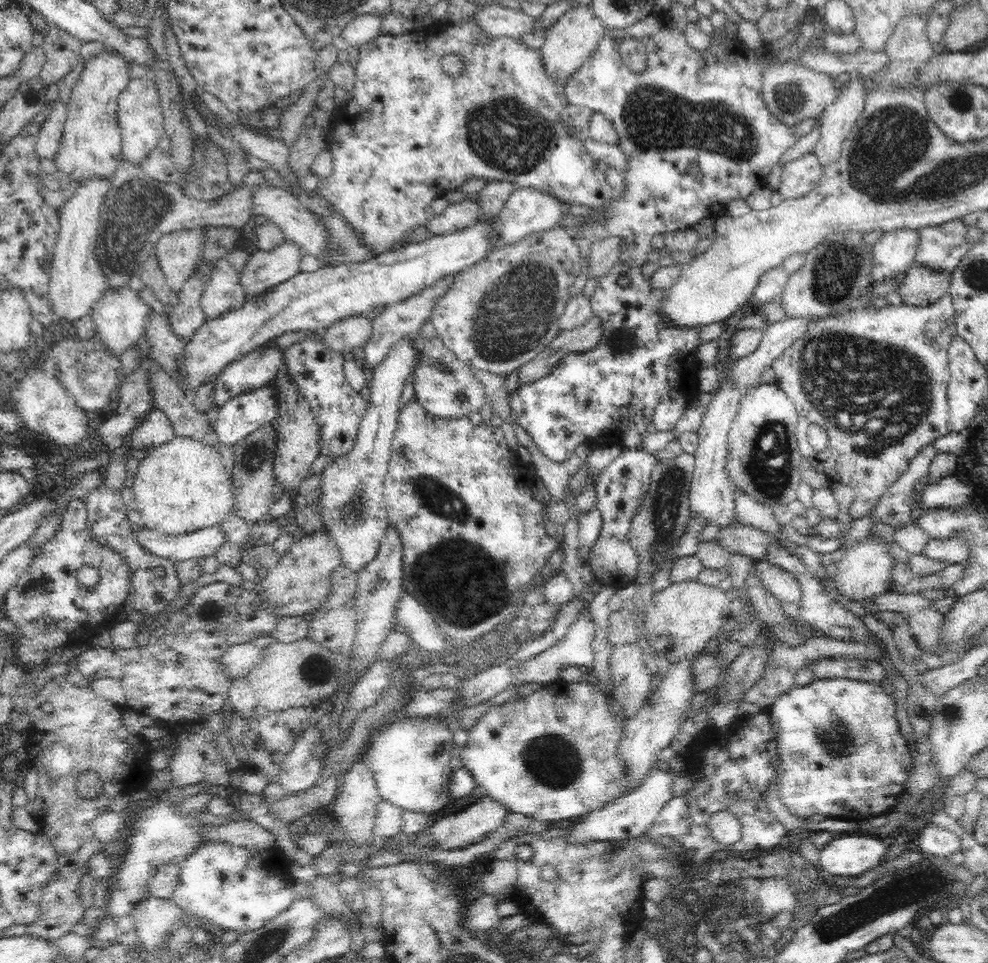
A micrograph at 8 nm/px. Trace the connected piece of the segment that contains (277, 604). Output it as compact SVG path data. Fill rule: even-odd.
M320 529L306 534L297 542L292 541L290 550L280 557L278 564L256 585L256 593L262 605L266 606L268 612L275 614L277 620L314 613L330 594L330 578L340 565L342 561L338 545L328 531Z

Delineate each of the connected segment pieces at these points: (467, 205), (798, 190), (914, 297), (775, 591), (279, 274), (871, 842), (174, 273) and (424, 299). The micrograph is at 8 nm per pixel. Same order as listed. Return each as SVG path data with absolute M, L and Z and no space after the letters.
M472 197L458 203L446 206L440 215L434 215L425 228L434 236L448 235L475 223L476 219L483 216L481 206Z
M814 152L787 162L782 169L778 192L783 200L806 196L820 182L823 173L823 166L816 160Z
M914 261L896 288L902 304L922 306L938 302L949 292L951 276L944 271L936 271Z
M766 557L759 558L754 563L756 575L758 575L766 590L769 590L781 603L799 604L801 601L801 586L794 575L774 566L774 563L770 563Z
M284 241L274 250L254 250L247 256L246 264L239 273L247 296L258 296L282 284L300 272L300 260L305 255L293 242Z
M835 834L833 840L819 852L822 869L833 876L858 877L860 874L881 865L888 851L885 838L882 835Z
M206 227L175 230L165 234L151 253L158 259L169 290L179 292L185 280L193 273L196 260L202 256L206 242Z
M453 275L442 277L434 286L426 287L417 295L384 308L384 310L371 321L372 338L370 338L370 341L366 341L364 348L362 348L362 366L364 369L374 369L376 366L382 364L382 362L386 360L390 348L392 348L394 344L398 344L398 341L404 340L404 338L410 336L410 334L418 335L418 332L425 322L432 320L434 305L453 283L453 280Z

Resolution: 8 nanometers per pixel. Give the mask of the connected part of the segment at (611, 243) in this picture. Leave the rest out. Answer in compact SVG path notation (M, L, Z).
M611 236L607 239L600 239L591 244L591 253L589 254L589 274L588 279L598 279L604 276L610 267L618 262L620 250L624 248L622 238Z

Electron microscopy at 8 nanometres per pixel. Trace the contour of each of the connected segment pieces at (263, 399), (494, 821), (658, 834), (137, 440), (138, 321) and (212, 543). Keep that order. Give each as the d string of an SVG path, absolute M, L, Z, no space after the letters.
M271 382L264 384L260 390L252 390L228 400L220 408L213 427L220 443L233 447L254 429L274 421L278 410L277 390Z
M486 796L464 812L438 818L428 830L429 836L442 850L467 848L496 832L506 821L508 812L502 804Z
M685 796L673 797L660 810L653 826L644 836L647 836L647 840L659 840L663 836L676 839L689 832L690 824L691 817L687 798Z
M154 407L133 430L130 446L136 449L154 448L172 440L174 435L171 420Z
M128 285L119 289L107 289L91 310L97 340L103 343L109 354L120 358L126 350L142 342L145 325L151 316L150 312L152 307L138 295L138 291L134 291Z
M218 524L174 536L148 528L140 529L136 530L136 541L150 553L176 562L191 558L203 560L216 554L218 548L227 540L226 533Z

